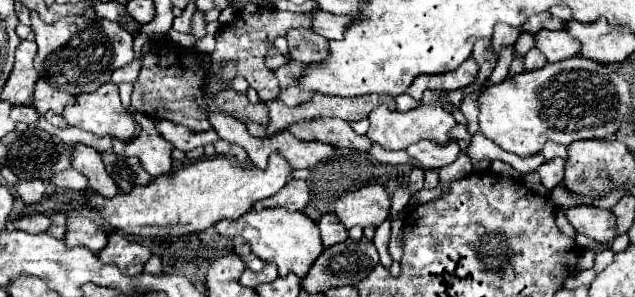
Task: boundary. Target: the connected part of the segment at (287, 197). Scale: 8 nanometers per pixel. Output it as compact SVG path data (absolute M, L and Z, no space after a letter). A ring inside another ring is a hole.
M291 180L287 182L287 186L283 186L283 190L279 190L279 194L265 198L261 202L257 202L253 208L255 210L263 210L263 208L287 208L287 210L303 210L309 202L309 186L305 180Z

